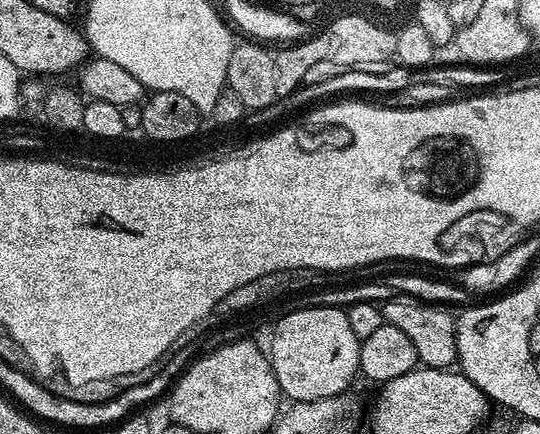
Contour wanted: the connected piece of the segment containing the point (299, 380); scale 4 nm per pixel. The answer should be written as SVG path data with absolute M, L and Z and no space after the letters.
M337 306L293 308L274 326L268 357L276 372L283 395L291 403L324 400L351 389L350 381L359 377L360 339L348 324L345 309Z

